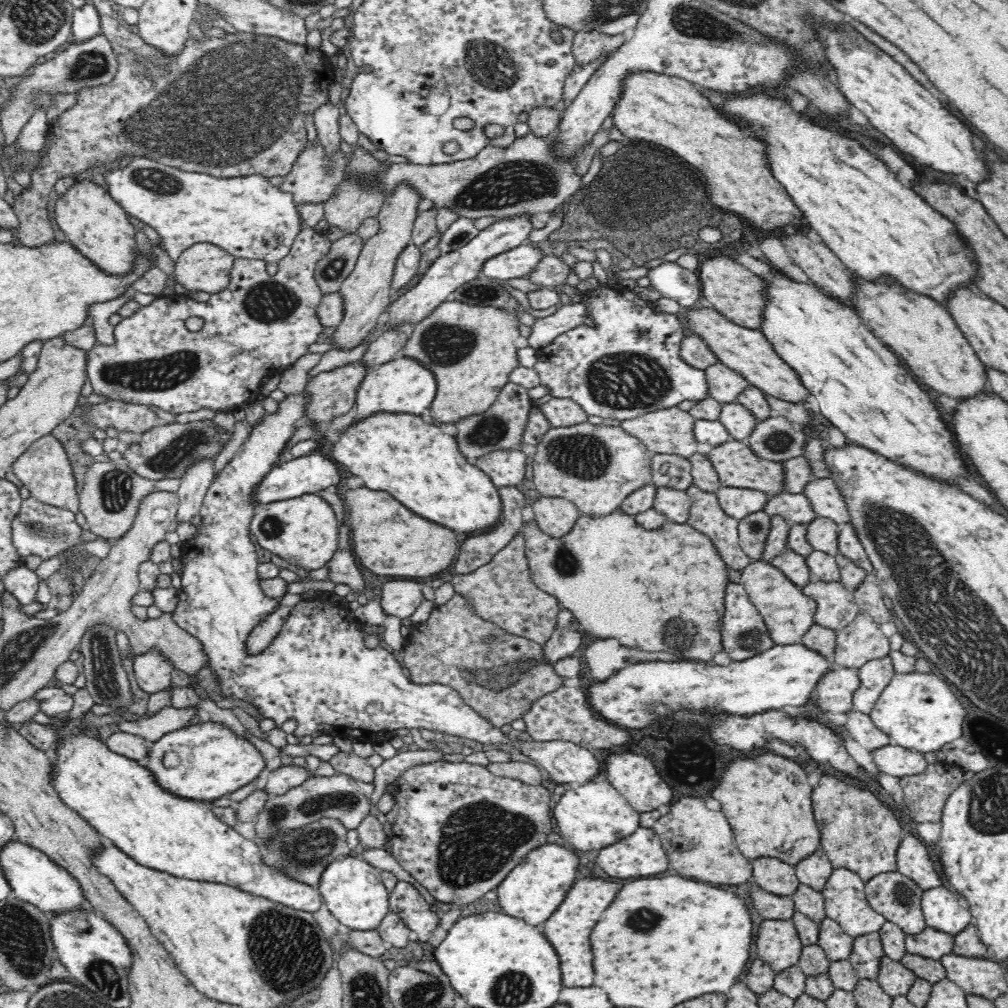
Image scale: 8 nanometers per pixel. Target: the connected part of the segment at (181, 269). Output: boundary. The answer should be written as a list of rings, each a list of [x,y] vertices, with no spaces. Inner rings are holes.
[[[210,243],[190,245],[178,257],[173,268],[174,278],[187,293],[222,292],[229,285],[235,257],[227,250]]]

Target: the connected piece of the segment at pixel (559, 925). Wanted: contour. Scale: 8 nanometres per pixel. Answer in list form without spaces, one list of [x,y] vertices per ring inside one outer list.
[[[584,878],[572,886],[562,906],[555,910],[544,922],[544,934],[556,946],[562,964],[562,982],[568,988],[592,986],[594,968],[590,968],[590,928],[598,922],[598,916],[610,906],[610,900],[618,894],[618,884],[602,878]]]

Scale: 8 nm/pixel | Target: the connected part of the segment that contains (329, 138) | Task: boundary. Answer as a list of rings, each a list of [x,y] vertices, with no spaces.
[[[331,103],[320,106],[314,114],[313,119],[316,131],[318,131],[318,139],[327,153],[340,152],[340,143],[342,142],[339,134],[340,117],[339,108]]]

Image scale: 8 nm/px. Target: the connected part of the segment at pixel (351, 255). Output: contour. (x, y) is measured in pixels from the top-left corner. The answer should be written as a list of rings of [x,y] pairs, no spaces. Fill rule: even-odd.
[[[351,233],[330,245],[329,253],[318,261],[315,270],[316,282],[324,294],[339,290],[342,281],[354,270],[364,243],[362,236]]]

